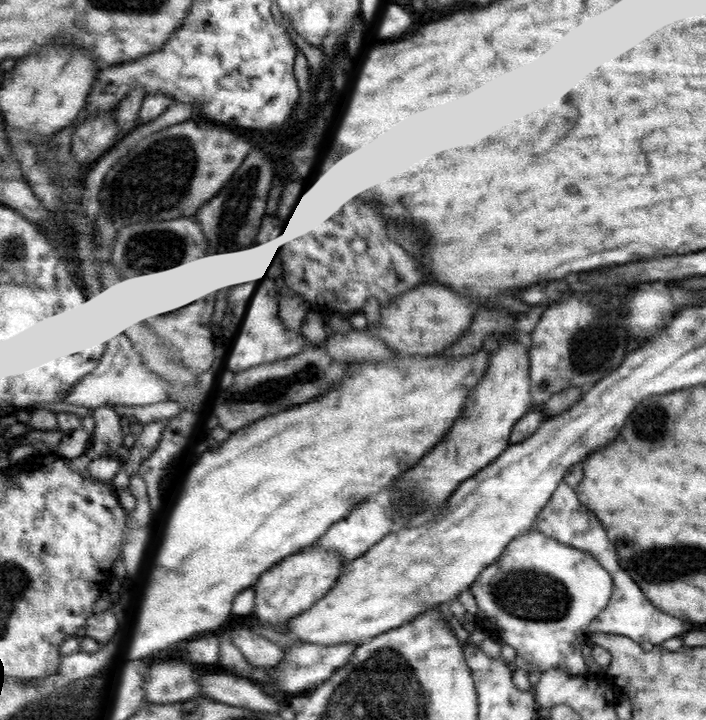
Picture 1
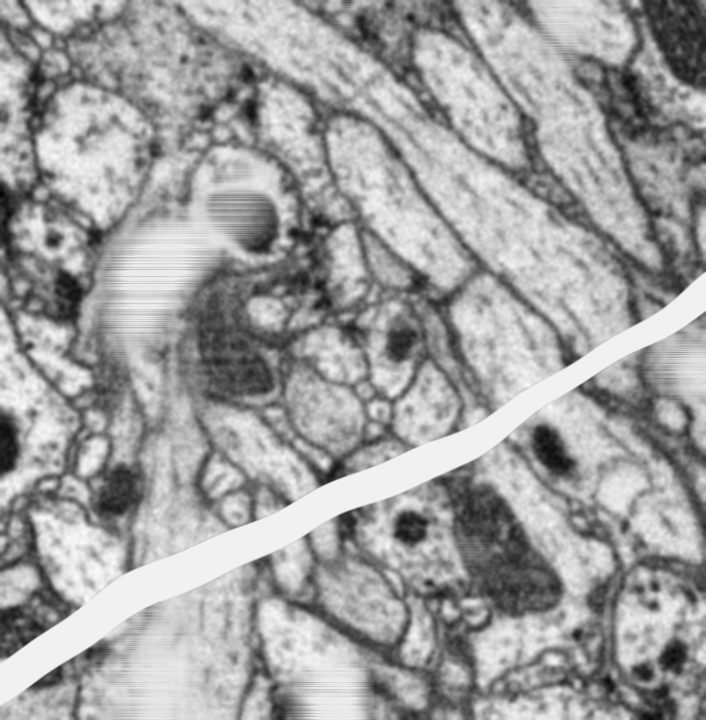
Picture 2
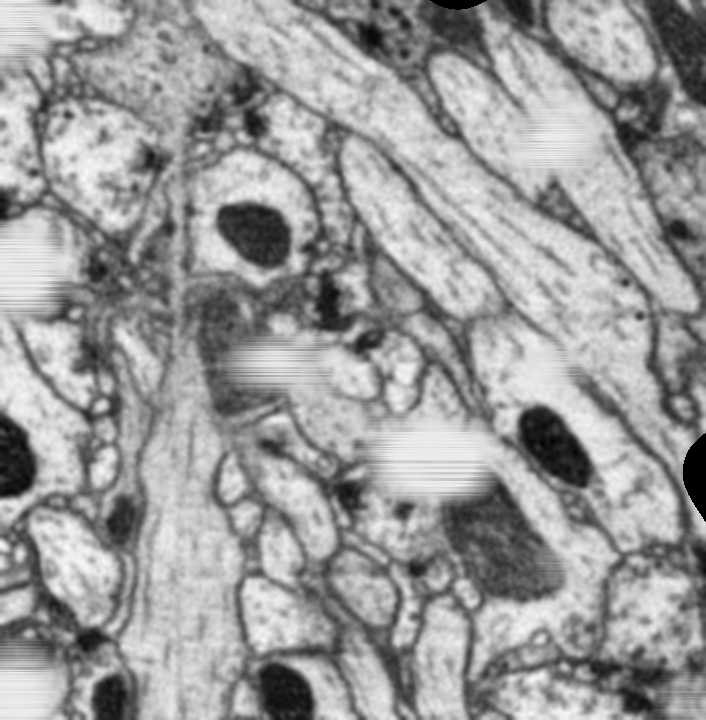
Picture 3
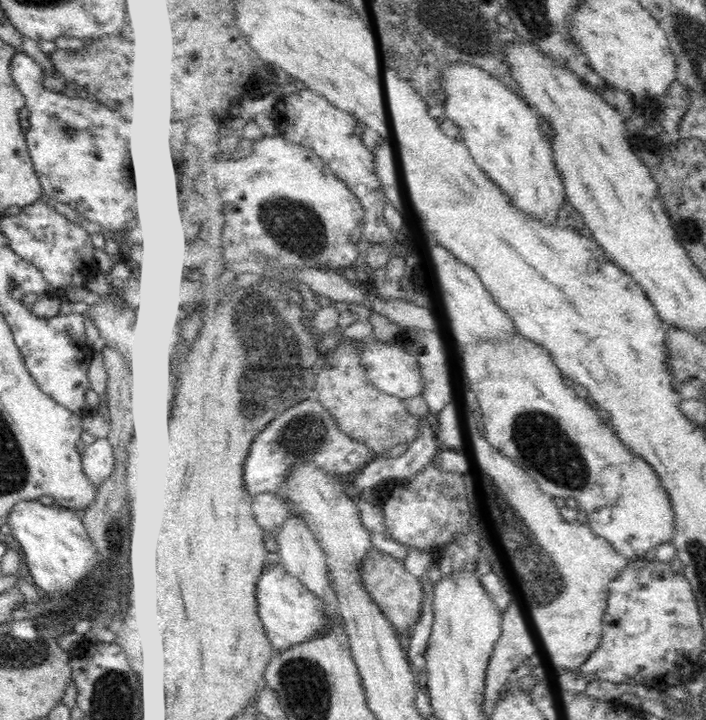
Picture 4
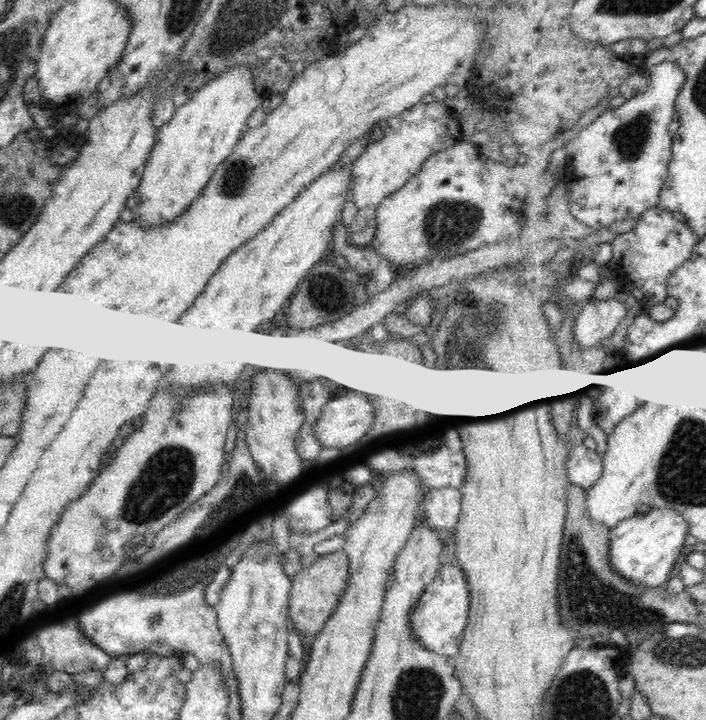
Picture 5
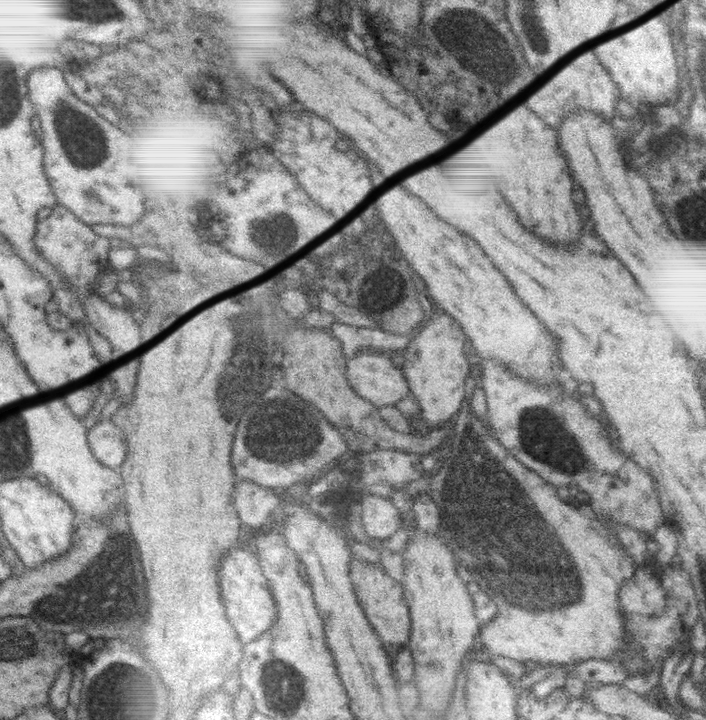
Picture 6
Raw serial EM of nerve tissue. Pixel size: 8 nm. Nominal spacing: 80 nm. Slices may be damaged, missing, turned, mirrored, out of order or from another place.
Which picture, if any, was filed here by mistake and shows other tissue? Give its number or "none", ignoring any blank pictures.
1

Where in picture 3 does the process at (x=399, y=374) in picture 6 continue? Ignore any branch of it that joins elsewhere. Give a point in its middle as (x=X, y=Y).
(x=347, y=368)

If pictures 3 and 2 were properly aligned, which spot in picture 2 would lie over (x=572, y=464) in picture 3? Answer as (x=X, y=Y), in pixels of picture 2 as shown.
(x=576, y=472)

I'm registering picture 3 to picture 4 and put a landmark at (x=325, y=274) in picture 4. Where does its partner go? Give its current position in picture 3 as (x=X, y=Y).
(x=288, y=280)

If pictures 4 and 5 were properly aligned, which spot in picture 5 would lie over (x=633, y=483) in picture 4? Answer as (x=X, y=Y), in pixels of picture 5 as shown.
(x=77, y=522)

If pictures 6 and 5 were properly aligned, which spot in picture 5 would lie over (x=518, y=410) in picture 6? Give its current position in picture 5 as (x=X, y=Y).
(x=192, y=454)

